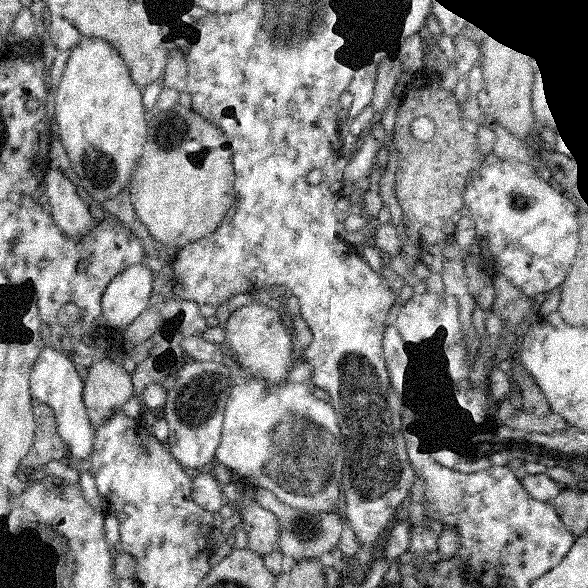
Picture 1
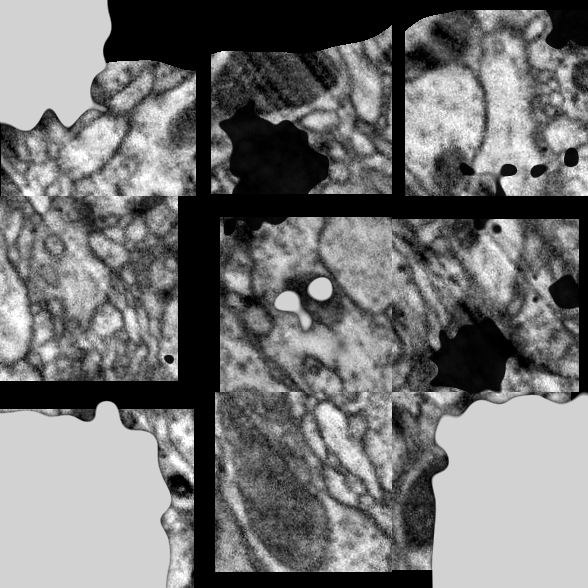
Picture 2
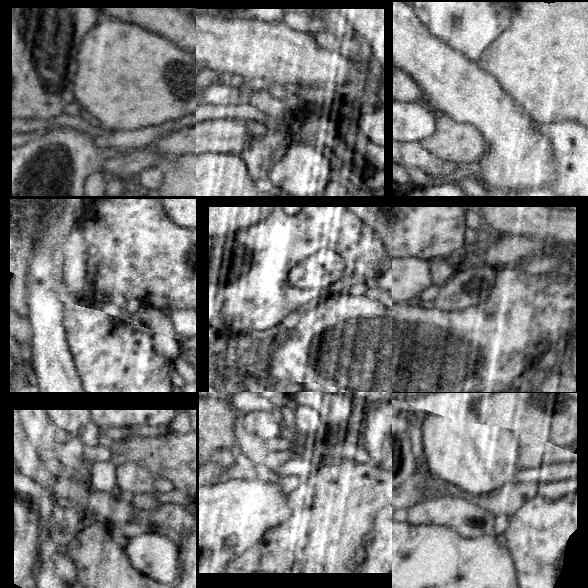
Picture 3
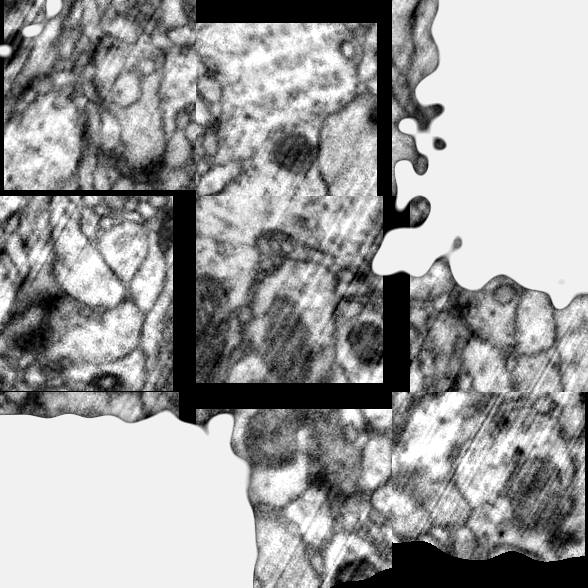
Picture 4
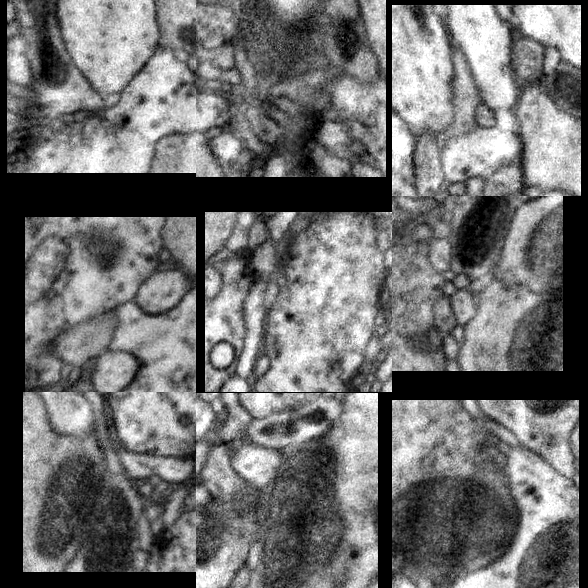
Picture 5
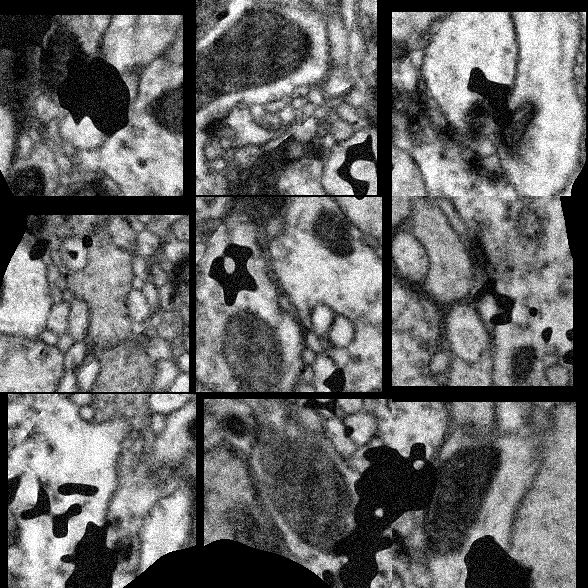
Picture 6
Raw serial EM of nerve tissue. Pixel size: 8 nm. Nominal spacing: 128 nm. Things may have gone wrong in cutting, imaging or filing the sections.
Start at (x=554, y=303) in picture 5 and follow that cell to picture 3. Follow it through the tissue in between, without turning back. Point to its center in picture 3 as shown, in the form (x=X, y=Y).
(x=333, y=509)

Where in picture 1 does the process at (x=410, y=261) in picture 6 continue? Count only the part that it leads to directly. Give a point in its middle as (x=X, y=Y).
(x=129, y=294)

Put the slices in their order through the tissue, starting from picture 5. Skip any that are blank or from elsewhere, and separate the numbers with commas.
5, 6, 2, 3, 4, 1

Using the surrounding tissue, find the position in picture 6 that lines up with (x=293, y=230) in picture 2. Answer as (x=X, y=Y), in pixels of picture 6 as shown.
(x=299, y=153)

